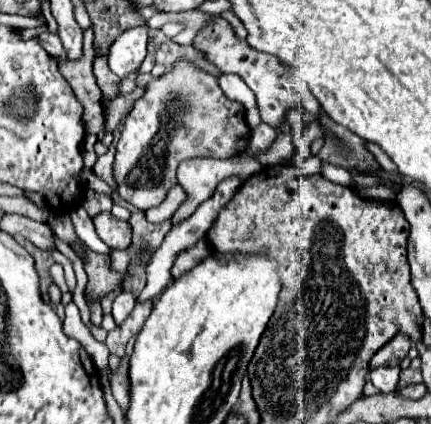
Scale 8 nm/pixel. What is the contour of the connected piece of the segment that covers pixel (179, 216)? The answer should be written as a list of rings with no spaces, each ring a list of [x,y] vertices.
[[[238,157],[228,161],[214,161],[214,159],[186,159],[178,165],[178,183],[186,189],[188,201],[172,215],[172,225],[182,223],[188,219],[196,207],[206,201],[220,181],[228,177],[240,177],[242,181],[254,173],[258,173],[262,165],[252,157]]]

